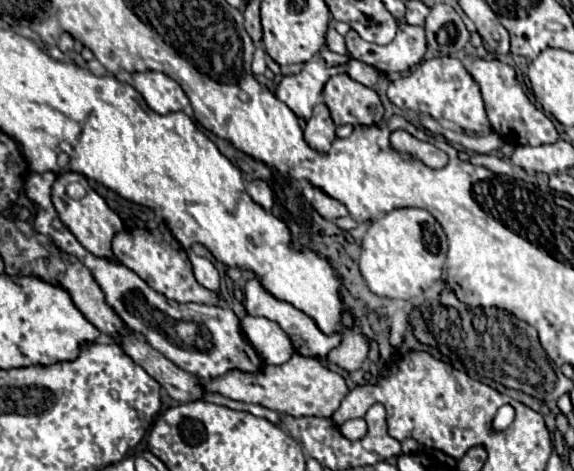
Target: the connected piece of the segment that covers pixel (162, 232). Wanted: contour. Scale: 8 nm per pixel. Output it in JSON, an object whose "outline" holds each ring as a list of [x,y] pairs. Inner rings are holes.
{"outline":[[[158,226],[154,228],[154,232],[148,228],[124,228],[124,232],[118,232],[116,260],[126,268],[134,270],[144,282],[148,282],[156,292],[164,294],[168,300],[174,300],[180,304],[196,302],[196,304],[210,304],[210,306],[218,306],[220,302],[216,292],[196,282],[192,274],[192,264],[184,248],[178,244],[178,240],[170,234],[166,226]]]}

